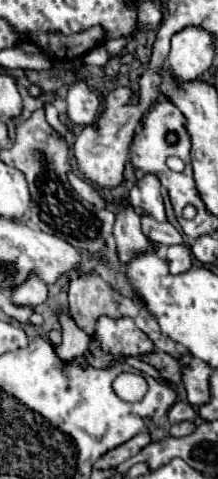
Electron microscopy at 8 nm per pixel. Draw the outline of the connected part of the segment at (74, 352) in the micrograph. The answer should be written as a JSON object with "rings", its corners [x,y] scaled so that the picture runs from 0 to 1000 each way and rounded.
{"rings":[[[271,656],[280,664],[280,681],[289,681],[289,706],[275,720],[252,729],[266,743],[294,756],[321,756],[358,743],[358,739],[385,739],[408,724],[413,704],[353,685],[326,668],[317,656]]]}

